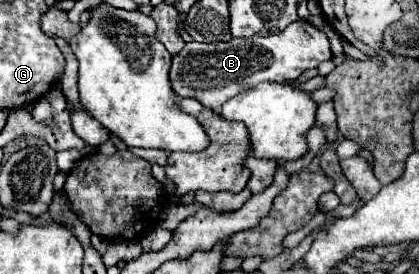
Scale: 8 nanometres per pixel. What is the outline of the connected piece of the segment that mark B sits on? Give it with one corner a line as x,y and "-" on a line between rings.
296,20
280,34
232,38
230,42
200,44
188,42
184,50
172,58
170,82
180,98
196,98
206,108
220,108
232,96
260,84
260,82
290,82
304,70
318,68
320,62
332,60
328,38
322,30
306,20

